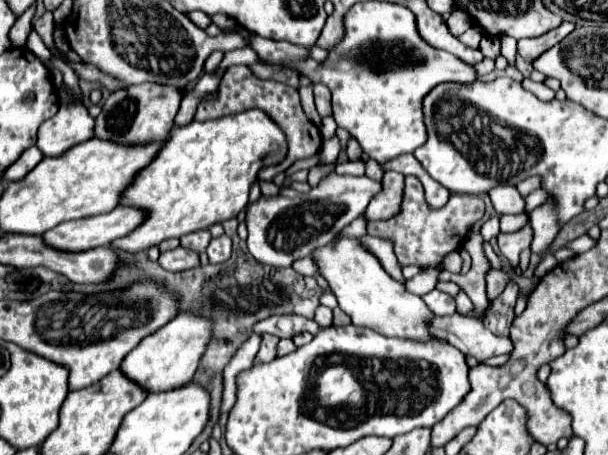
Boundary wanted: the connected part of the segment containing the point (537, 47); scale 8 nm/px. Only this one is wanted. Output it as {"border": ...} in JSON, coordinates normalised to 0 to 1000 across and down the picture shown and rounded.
{"border":[[[924,48],[918,62],[885,79],[885,84],[862,84],[862,88],[852,88],[852,114],[868,132],[875,136],[875,127],[885,127],[888,119],[895,119],[895,110],[914,101],[914,92],[928,88],[947,57],[941,48]]]}

